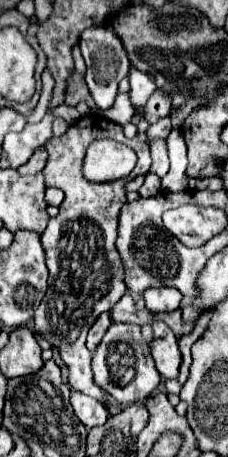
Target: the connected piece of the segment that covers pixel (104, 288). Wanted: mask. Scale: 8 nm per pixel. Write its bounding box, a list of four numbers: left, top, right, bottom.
[34,115,150,405]

